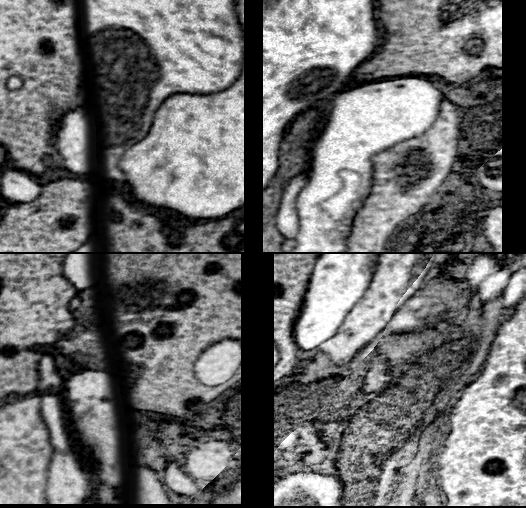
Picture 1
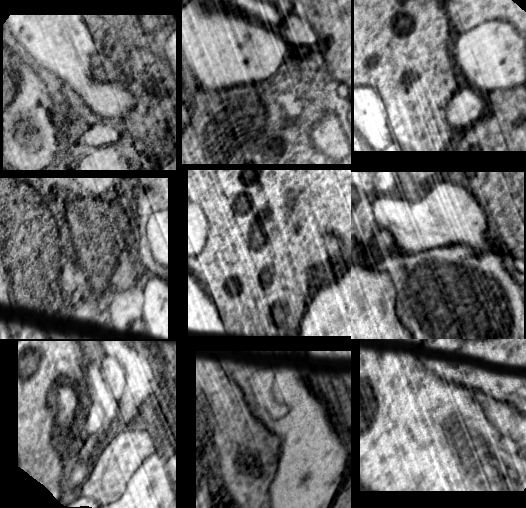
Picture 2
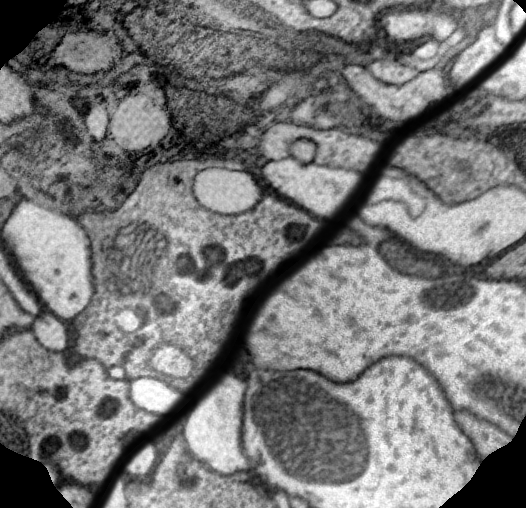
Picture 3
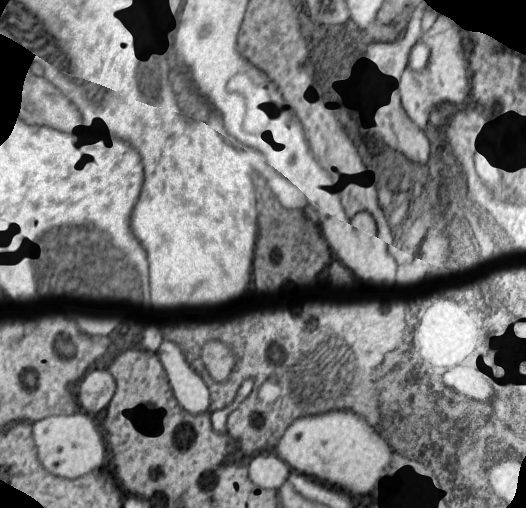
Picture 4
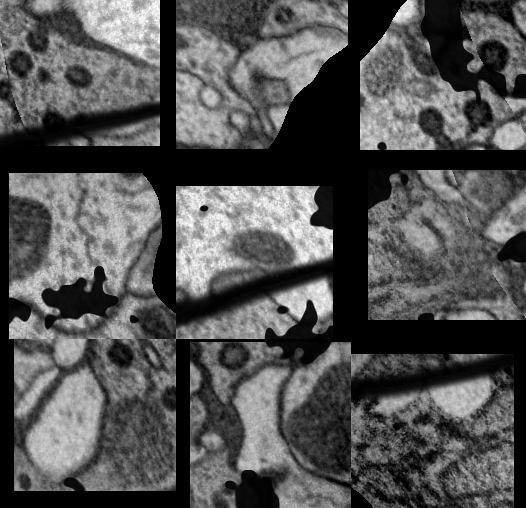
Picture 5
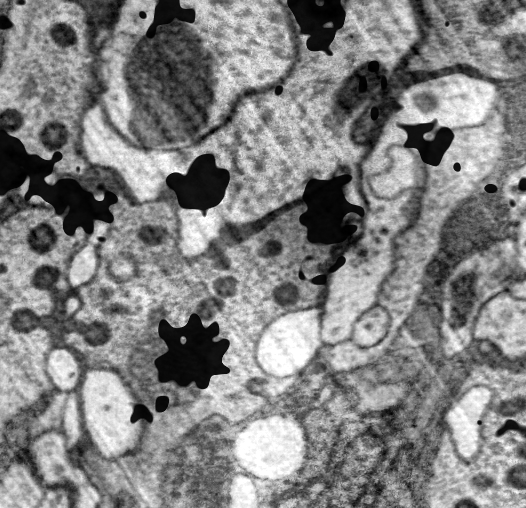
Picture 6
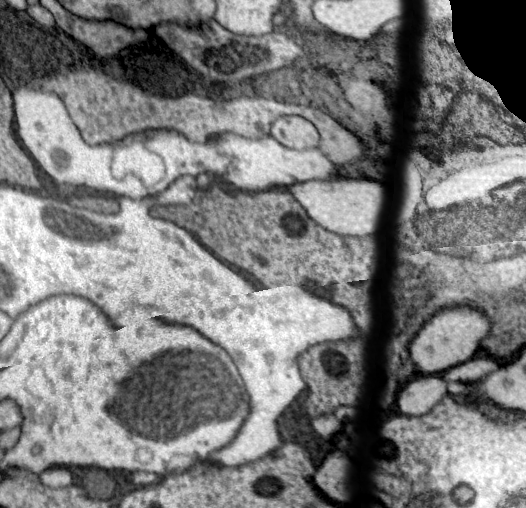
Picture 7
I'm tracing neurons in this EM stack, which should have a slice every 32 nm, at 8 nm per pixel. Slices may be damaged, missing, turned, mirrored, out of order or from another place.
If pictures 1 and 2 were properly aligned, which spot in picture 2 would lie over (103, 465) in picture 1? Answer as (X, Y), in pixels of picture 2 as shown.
(197, 16)

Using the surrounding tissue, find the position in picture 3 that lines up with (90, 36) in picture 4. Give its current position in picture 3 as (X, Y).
(505, 344)

